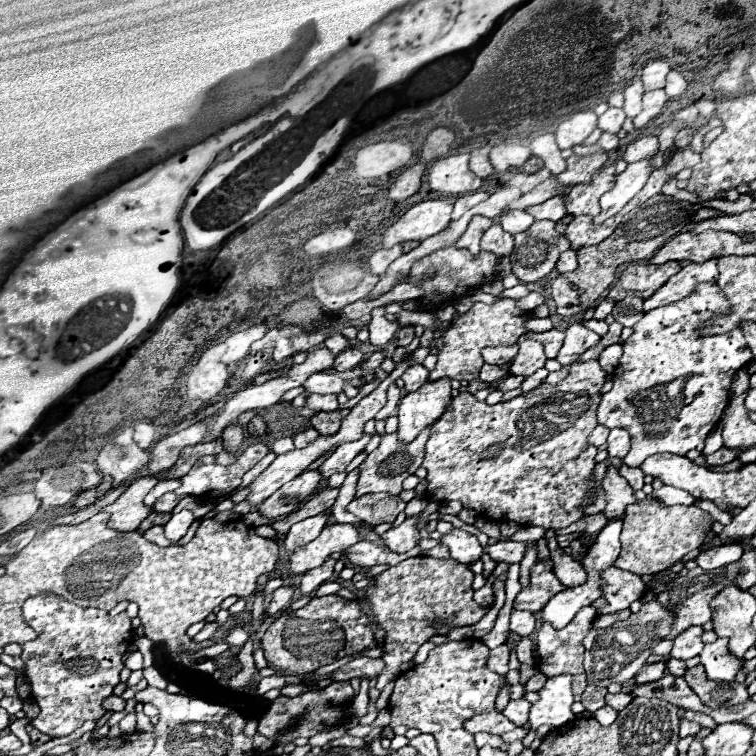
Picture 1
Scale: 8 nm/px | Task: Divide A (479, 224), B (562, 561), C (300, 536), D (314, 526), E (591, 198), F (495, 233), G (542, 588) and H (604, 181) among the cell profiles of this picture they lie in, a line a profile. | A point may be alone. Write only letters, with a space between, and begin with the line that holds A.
A
B
C D
E H
F
G

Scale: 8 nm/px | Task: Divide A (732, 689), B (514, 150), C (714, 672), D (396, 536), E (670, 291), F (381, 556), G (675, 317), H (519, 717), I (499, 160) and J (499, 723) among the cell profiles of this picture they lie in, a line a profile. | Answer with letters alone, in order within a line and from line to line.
A
B I
C
D
E
F
G
H
J

